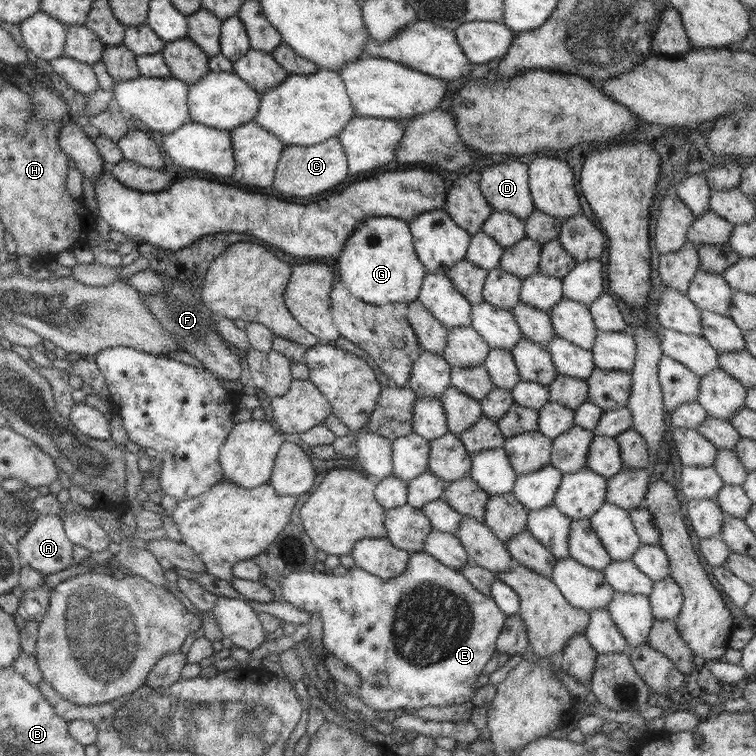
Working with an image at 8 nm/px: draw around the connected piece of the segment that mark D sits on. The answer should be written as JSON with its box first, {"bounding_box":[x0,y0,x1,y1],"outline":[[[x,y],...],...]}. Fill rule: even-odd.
{"bounding_box":[480,161,534,221],"outline":[[[512,161],[484,169],[480,190],[493,211],[510,212],[522,221],[534,213],[528,168],[529,164],[523,161]]]}

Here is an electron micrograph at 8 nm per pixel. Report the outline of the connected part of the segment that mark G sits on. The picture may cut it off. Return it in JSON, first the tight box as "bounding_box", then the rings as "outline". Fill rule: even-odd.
{"bounding_box":[338,217,427,305],"outline":[[[370,217],[346,240],[338,258],[341,282],[350,294],[373,305],[409,303],[418,299],[427,270],[415,252],[409,224],[398,218]]]}

